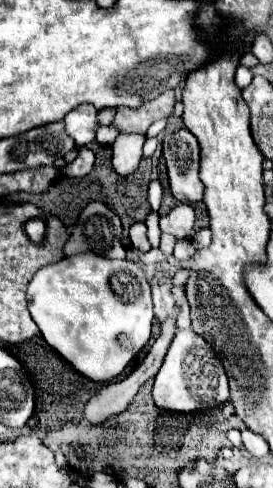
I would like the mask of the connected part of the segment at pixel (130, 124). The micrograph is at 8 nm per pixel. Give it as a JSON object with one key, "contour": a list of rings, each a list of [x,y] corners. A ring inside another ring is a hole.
{"contour":[[[166,90],[155,99],[146,102],[137,110],[121,108],[117,114],[121,114],[121,128],[125,134],[137,132],[146,134],[150,125],[156,120],[167,118],[171,115],[176,102],[174,90]]]}

